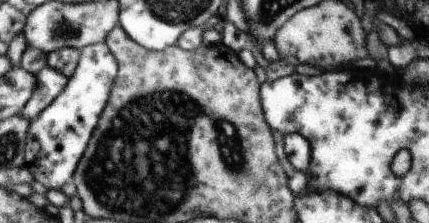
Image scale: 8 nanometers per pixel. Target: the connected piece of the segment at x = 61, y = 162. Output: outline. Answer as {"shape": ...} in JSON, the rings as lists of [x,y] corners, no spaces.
{"shape":[[[105,42],[85,46],[79,51],[78,66],[64,92],[38,118],[31,120],[26,136],[24,167],[28,168],[34,180],[51,189],[62,188],[76,173],[100,114],[109,102],[114,78],[120,69],[117,57]]]}

